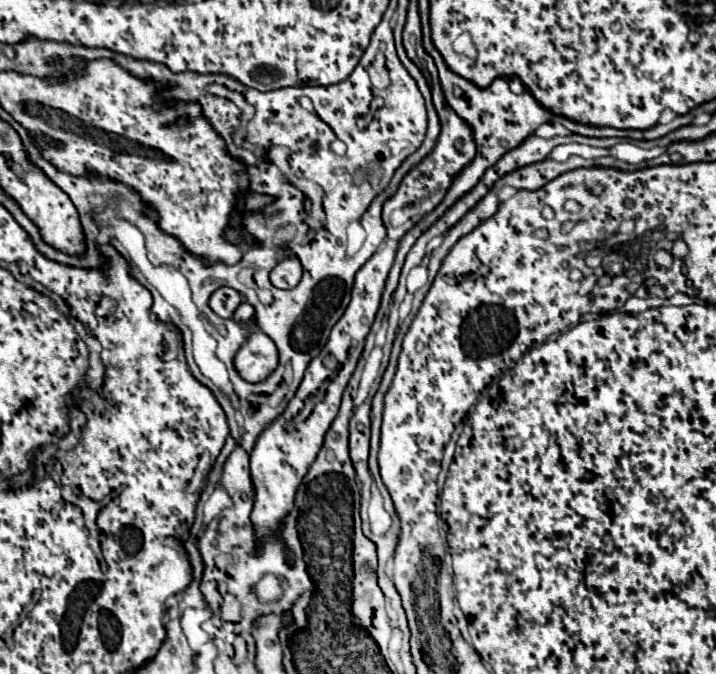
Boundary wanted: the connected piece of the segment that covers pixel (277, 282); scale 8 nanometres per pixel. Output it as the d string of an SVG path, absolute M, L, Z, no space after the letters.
M284 258L278 262L278 266L270 272L270 280L276 288L288 290L294 288L300 282L302 276L302 266L296 258Z

